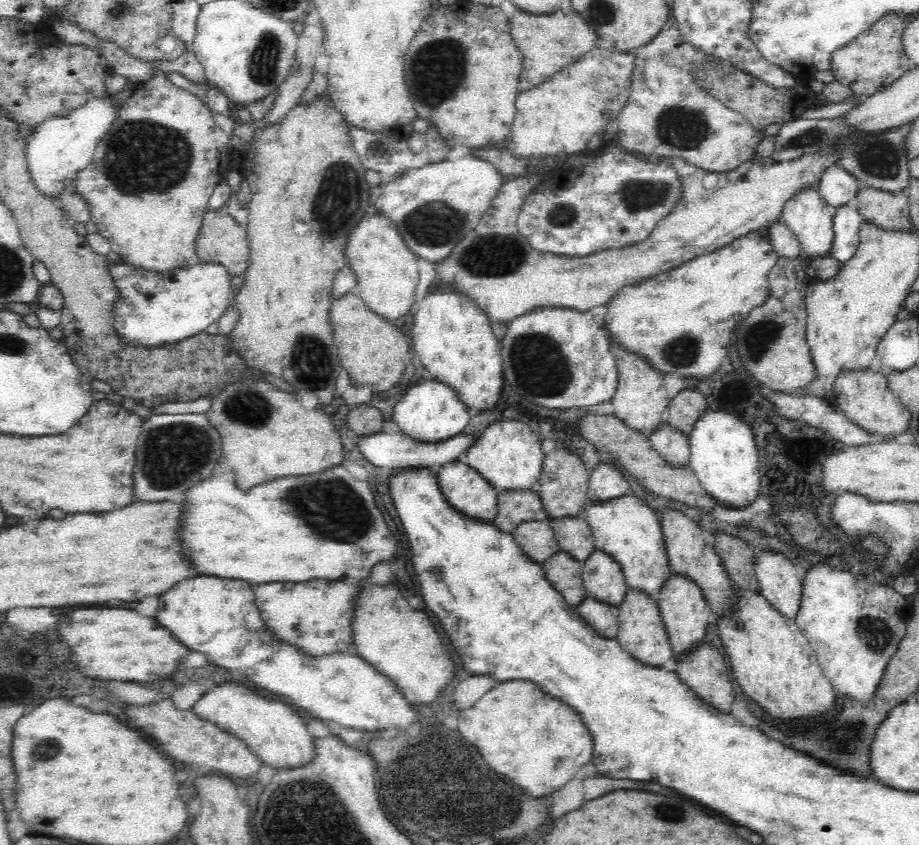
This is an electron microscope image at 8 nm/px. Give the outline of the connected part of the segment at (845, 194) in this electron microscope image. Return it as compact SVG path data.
M834 166L826 170L822 180L817 184L818 194L830 208L836 210L846 206L852 198L856 199L858 190L858 179L849 170L840 166Z

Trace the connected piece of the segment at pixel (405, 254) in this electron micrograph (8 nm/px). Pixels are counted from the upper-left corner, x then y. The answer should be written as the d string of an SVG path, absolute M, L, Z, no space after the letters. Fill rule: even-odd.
M370 206L346 237L344 256L347 265L357 278L356 288L359 289L359 295L372 312L386 317L389 322L394 322L410 312L412 304L414 304L414 292L419 281L418 265L416 265L418 256L406 246L393 220L390 220L374 206Z

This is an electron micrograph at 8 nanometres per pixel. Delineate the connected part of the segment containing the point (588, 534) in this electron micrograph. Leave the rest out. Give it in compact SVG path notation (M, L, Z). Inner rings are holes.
M570 517L562 520L549 520L555 534L557 545L566 554L570 554L574 560L581 564L590 558L590 554L596 551L593 532L590 525L579 517Z

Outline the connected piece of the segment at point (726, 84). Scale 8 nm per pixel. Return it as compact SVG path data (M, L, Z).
M709 55L709 59L702 60L691 69L691 79L698 89L702 90L706 96L721 102L726 108L739 112L757 130L763 130L770 124L786 124L799 119L804 112L816 110L822 106L830 104L842 104L842 102L852 102L860 97L844 84L838 81L825 84L820 95L812 94L812 90L806 86L798 90L798 86L792 88L775 88L772 84L767 84L757 76L742 69L734 67L730 60Z

